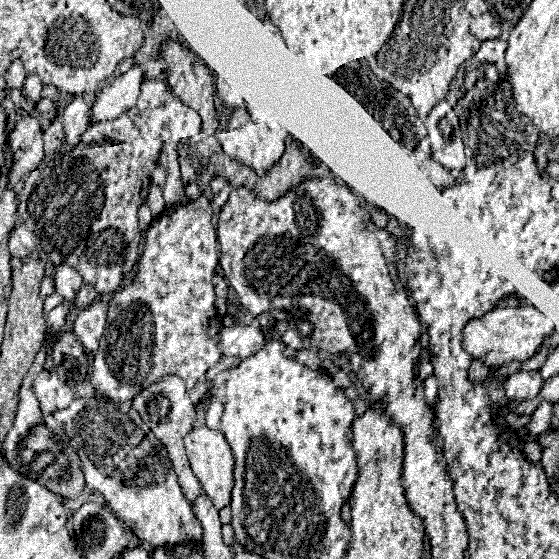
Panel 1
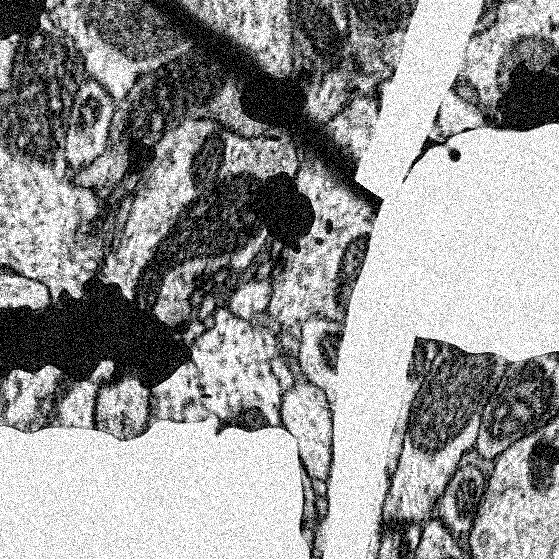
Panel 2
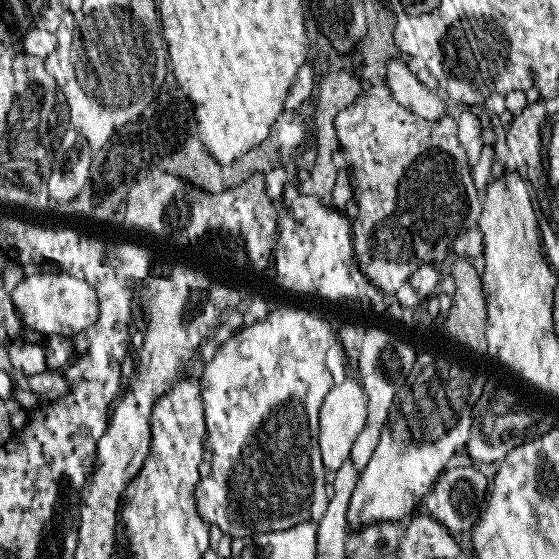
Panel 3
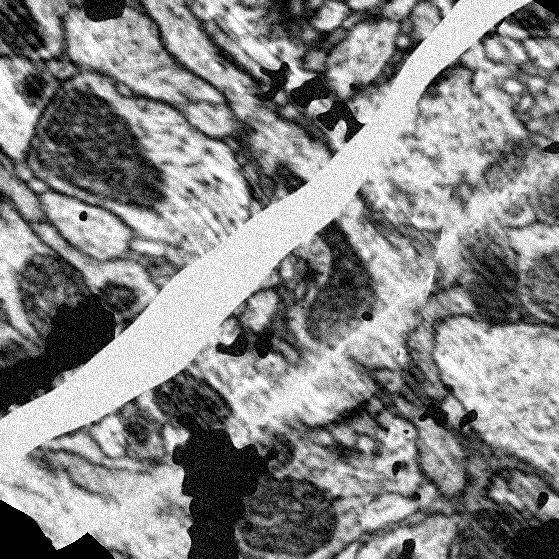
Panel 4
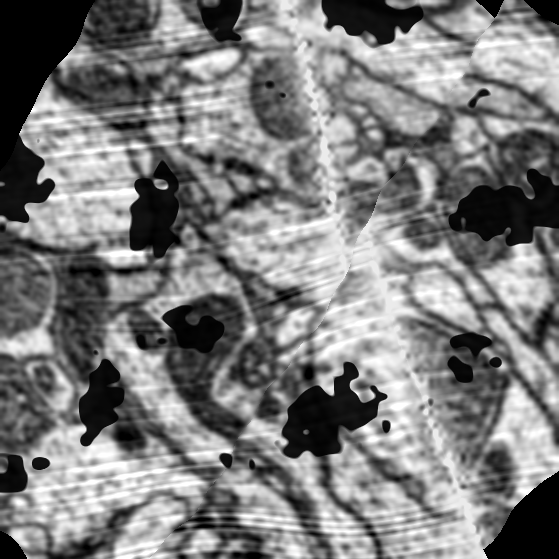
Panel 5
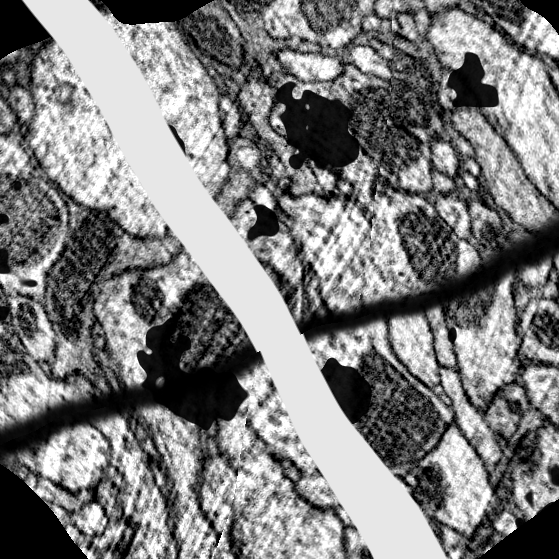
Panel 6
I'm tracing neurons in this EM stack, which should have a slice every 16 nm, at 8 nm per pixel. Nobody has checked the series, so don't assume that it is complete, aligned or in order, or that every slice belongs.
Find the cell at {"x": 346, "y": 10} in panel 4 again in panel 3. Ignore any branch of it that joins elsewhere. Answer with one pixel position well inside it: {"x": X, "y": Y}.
{"x": 31, "y": 360}

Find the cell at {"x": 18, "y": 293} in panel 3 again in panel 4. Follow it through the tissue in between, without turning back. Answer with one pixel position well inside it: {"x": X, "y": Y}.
{"x": 366, "y": 50}

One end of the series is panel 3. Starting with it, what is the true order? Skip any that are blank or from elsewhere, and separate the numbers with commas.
3, 6, 5, 2, 1, 4

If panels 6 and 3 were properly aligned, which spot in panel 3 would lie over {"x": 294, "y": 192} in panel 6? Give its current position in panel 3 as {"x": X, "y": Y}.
{"x": 305, "y": 188}

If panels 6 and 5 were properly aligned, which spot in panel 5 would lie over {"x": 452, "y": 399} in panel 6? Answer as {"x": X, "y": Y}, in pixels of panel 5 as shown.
{"x": 506, "y": 343}

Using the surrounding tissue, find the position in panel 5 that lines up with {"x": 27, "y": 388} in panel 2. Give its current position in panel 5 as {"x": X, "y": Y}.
{"x": 288, "y": 547}

